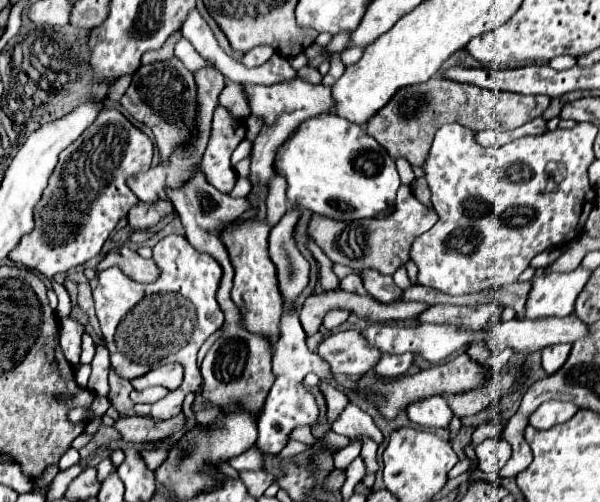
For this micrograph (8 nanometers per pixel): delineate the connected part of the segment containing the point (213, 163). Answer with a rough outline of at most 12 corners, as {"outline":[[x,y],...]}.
{"outline":[[225,108],[213,114],[203,154],[207,180],[229,194],[231,152],[245,138],[243,120]]}

